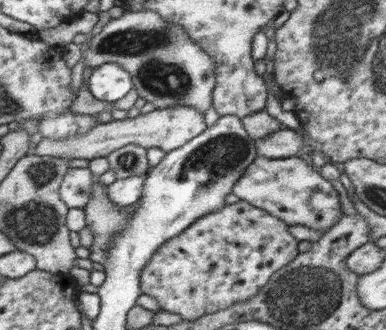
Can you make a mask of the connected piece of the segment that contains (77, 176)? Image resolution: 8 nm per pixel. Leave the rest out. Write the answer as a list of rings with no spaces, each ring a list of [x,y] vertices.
[[[69,167],[63,176],[60,197],[63,204],[70,208],[84,209],[92,195],[94,176],[88,168]]]

